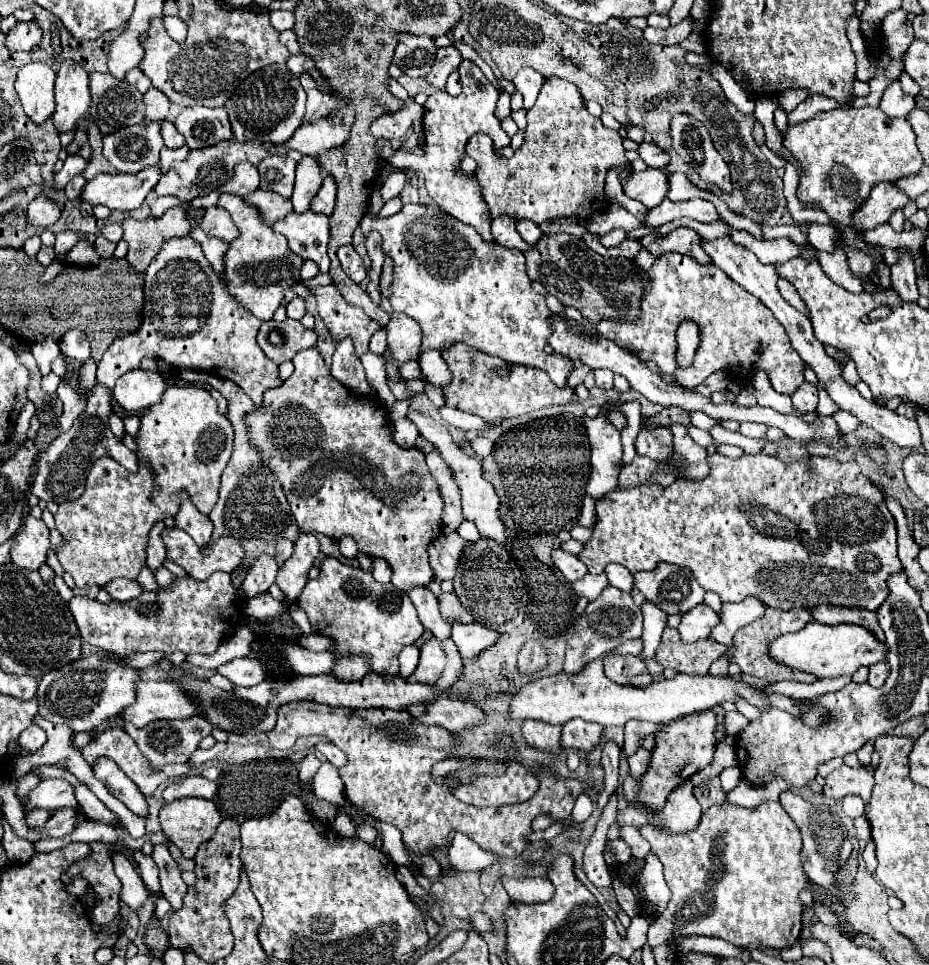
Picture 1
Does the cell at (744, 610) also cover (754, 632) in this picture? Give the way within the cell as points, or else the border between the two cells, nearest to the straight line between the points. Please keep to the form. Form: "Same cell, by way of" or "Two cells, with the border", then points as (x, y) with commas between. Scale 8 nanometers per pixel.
Two cells, with the border (732, 646), (735, 633), (741, 627), (746, 627), (746, 624), (753, 623), (755, 619), (760, 619), (765, 614), (766, 607)

